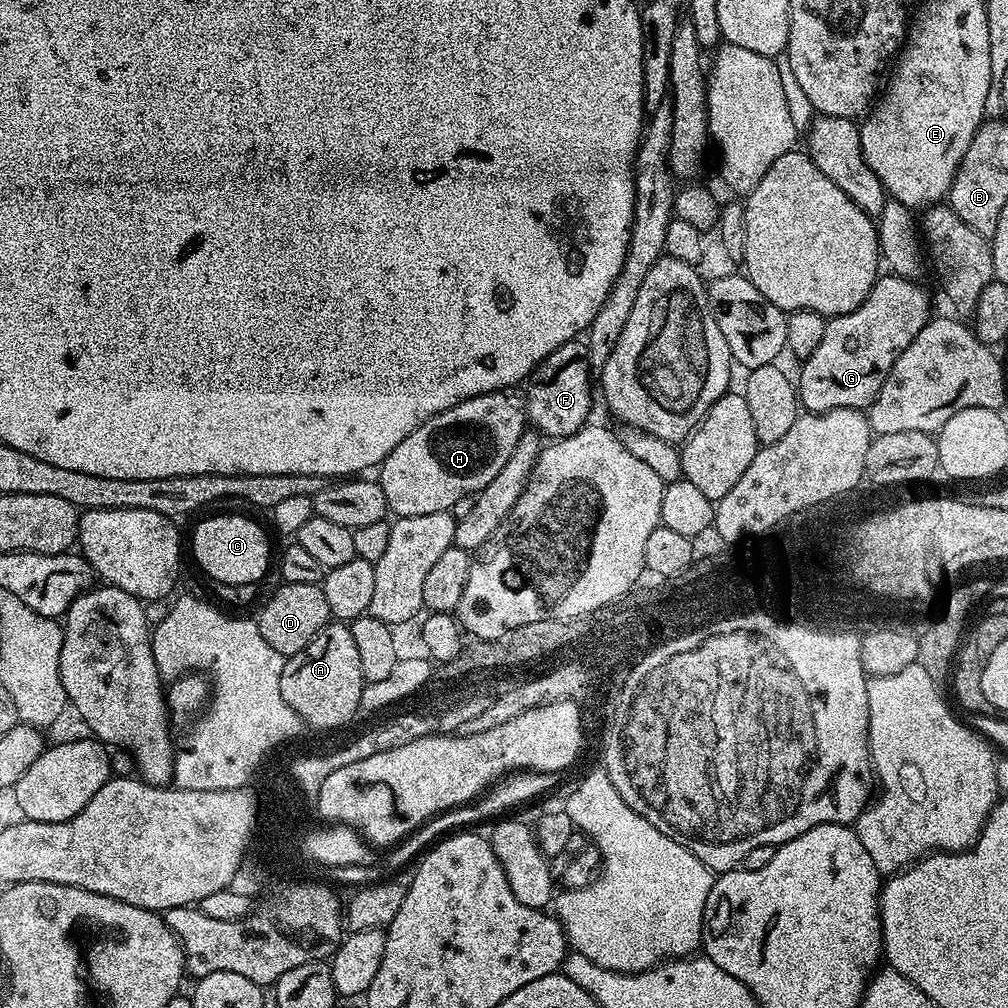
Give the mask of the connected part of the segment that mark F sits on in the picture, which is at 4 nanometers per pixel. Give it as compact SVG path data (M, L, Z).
M583 339L563 343L553 354L548 354L531 373L524 388L524 409L529 423L541 435L553 439L572 436L584 427L592 410L594 382L593 379L591 382L590 374L592 367L588 361L588 346Z

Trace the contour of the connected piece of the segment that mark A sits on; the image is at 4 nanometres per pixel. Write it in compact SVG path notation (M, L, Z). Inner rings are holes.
M329 622L298 654L283 661L284 669L279 669L280 693L282 698L300 715L301 721L312 728L340 728L352 720L355 712L361 711L360 699L366 683L362 674L361 659L358 658L357 643L349 625L344 622Z

